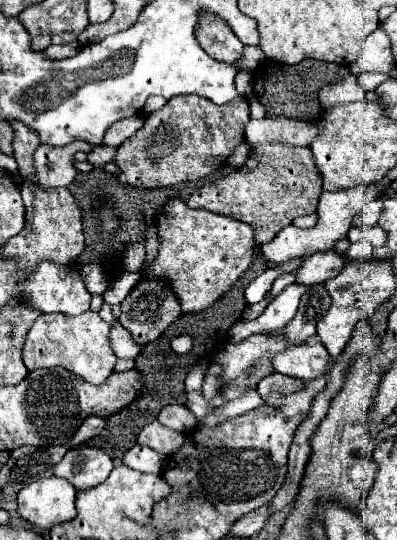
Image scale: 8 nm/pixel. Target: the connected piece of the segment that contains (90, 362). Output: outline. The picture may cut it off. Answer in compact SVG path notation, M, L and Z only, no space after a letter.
M90 310L80 316L64 316L58 312L40 314L26 334L22 358L30 372L36 368L62 366L92 384L102 384L116 364L116 354L110 348L110 326Z

